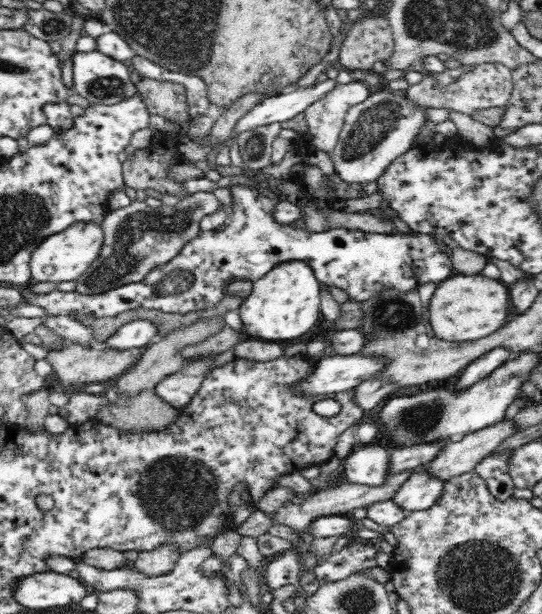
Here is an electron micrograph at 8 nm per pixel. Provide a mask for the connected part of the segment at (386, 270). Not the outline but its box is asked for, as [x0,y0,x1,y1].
[20,183,455,320]

